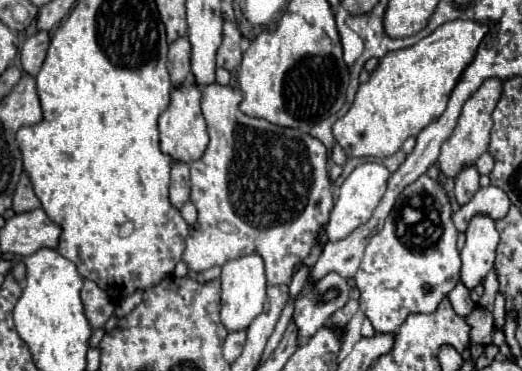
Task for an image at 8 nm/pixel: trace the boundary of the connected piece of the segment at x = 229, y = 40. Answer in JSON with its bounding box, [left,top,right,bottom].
[217,21,241,71]

